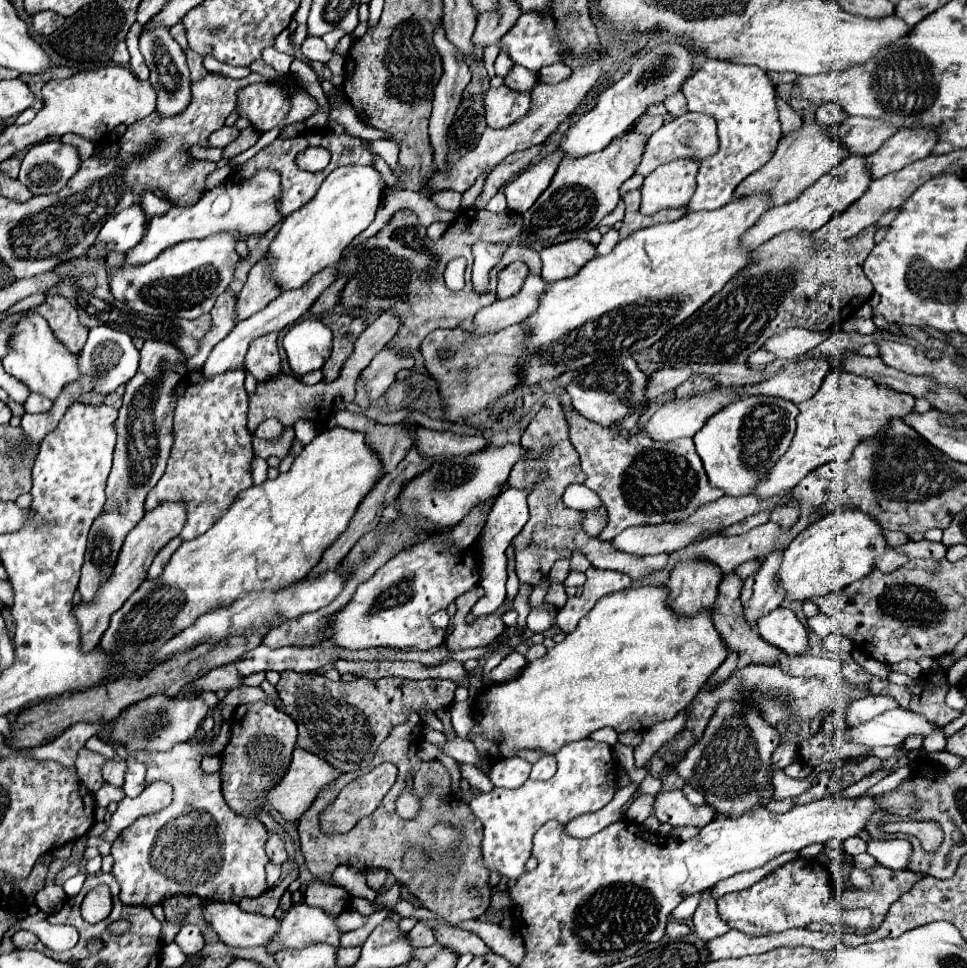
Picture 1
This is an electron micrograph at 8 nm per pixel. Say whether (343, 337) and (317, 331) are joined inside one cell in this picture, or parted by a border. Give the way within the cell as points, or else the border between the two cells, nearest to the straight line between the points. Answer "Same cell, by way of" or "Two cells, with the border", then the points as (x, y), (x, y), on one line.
Two cells, with the border (320, 318), (333, 332), (333, 350), (330, 359), (321, 370)

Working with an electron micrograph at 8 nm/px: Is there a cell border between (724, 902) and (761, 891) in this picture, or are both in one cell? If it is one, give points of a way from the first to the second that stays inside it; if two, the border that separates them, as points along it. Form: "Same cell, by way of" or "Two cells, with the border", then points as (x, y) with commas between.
Same cell, by way of (744, 915)

